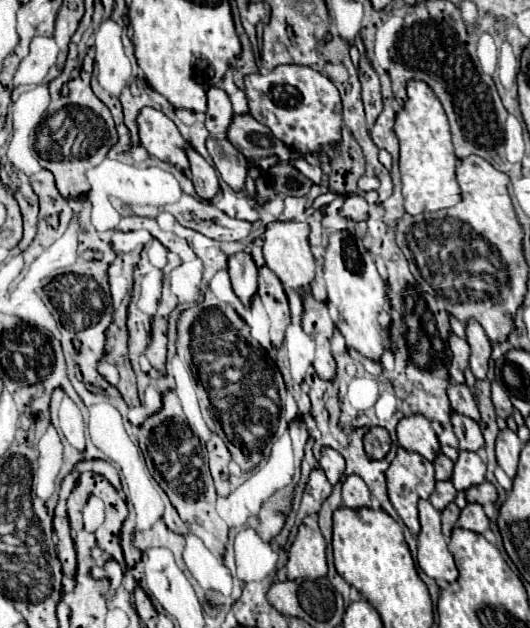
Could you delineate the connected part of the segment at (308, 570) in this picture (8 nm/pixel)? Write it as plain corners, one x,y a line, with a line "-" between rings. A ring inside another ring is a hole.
306,516
298,526
298,534
288,552
288,580
296,578
320,578
326,576
326,542
318,528
316,516

